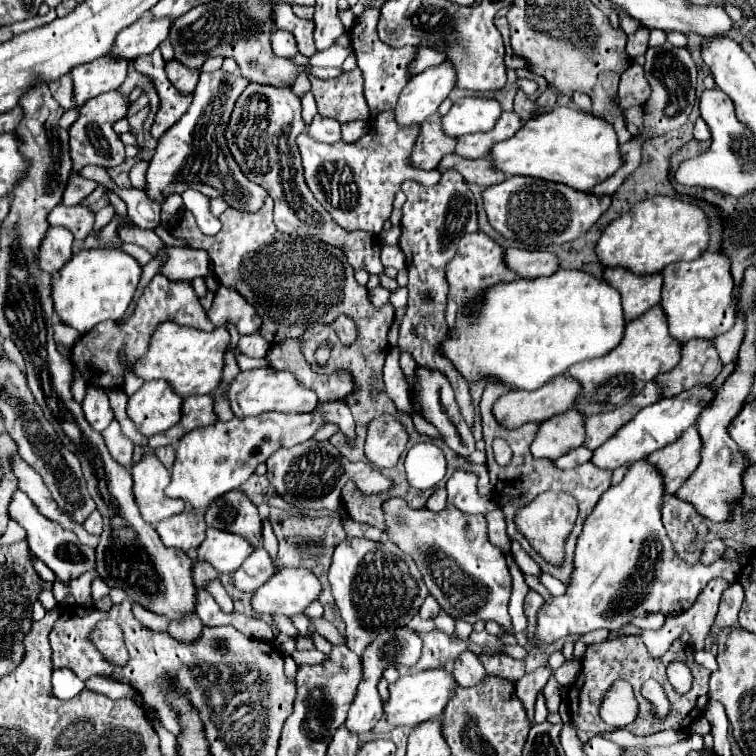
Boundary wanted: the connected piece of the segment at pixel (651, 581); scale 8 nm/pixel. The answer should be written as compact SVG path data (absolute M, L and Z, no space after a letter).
M646 458L634 462L628 468L624 480L610 486L600 496L594 512L584 522L582 534L578 536L576 550L574 550L574 572L572 572L572 580L566 594L546 600L542 610L538 612L538 630L534 636L534 646L538 642L554 642L568 634L584 634L598 628L616 630L628 624L632 616L642 616L646 612L668 614L670 610L688 610L694 604L700 590L712 578L724 578L726 582L734 582L740 576L742 568L734 560L720 558L710 566L704 566L704 564L688 566L680 562L664 532L662 512L660 512L662 502L664 502L662 474Z

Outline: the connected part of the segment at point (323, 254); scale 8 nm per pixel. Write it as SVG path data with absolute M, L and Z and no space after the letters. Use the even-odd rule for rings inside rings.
M268 196L258 212L240 212L236 208L228 208L220 216L222 230L216 236L204 236L198 230L190 212L186 210L178 226L172 228L172 234L186 238L192 248L202 248L210 254L220 284L238 290L242 296L246 296L246 300L250 300L250 304L254 304L254 308L262 316L260 334L270 344L282 342L286 338L300 338L304 330L314 328L318 324L330 324L340 314L356 322L358 338L354 344L342 348L342 362L338 366L338 370L346 368L356 380L356 390L346 398L356 420L356 440L354 444L350 444L344 434L334 434L330 438L330 442L336 444L342 456L346 456L350 462L360 462L360 460L366 462L364 440L366 440L368 422L380 414L398 416L398 420L404 424L406 432L410 434L408 448L412 448L418 442L430 442L430 438L420 436L414 430L412 418L408 414L396 412L394 404L384 394L382 366L386 358L386 334L394 318L394 306L386 302L378 310L370 302L368 290L356 282L354 268L346 262L346 254L340 248L324 244L322 240L292 238L288 234L278 232L273 221L273 207L274 202ZM374 382L382 390L378 398L370 398L368 394L370 384Z

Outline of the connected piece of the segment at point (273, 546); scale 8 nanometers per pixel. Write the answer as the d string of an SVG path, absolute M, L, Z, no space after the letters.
M266 518L266 520L264 520L264 524L262 524L262 546L272 554L274 566L276 566L277 570L278 561L275 556L277 556L278 552L278 541L276 536L274 536L274 530L272 530L272 524L270 524L270 520L268 520L268 518Z

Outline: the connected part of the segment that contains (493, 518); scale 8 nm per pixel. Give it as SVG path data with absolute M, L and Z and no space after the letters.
M500 508L486 512L484 514L486 524L488 524L488 538L494 546L498 546L502 550L502 554L510 552L510 538L506 534L506 522L504 522L504 514Z

